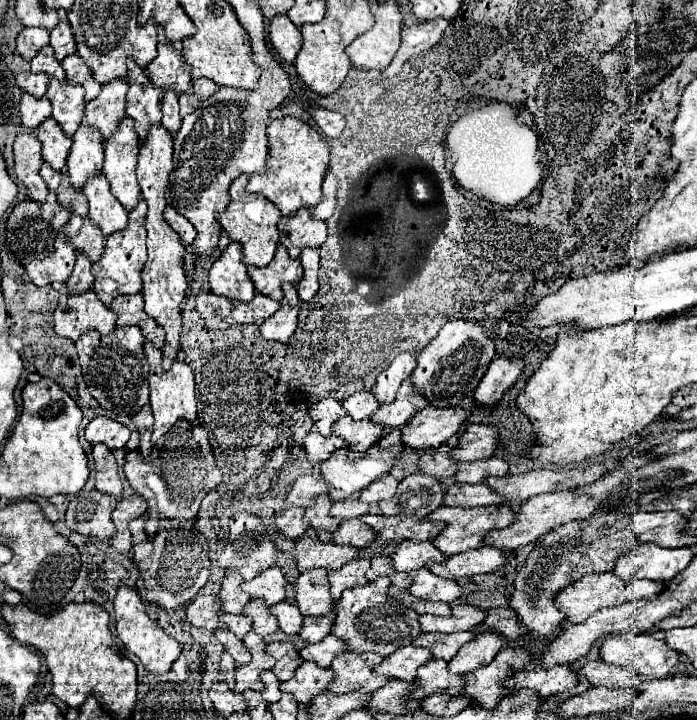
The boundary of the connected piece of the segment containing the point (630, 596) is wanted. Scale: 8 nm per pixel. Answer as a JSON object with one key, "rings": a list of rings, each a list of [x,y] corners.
{"rings":[[[615,572],[605,574],[591,574],[583,576],[583,580],[575,582],[573,586],[567,586],[563,594],[557,596],[559,608],[567,614],[567,620],[571,624],[585,622],[593,612],[599,612],[601,608],[613,608],[631,600],[655,600],[665,590],[665,582],[653,582],[653,580],[623,580]]]}

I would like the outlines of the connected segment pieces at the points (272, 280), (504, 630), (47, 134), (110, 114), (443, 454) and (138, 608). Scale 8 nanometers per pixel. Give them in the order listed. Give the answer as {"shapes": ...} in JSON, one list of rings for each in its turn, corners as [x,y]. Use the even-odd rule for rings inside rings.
{"shapes":[[[[283,244],[277,246],[273,260],[263,266],[249,266],[249,278],[253,280],[257,292],[273,298],[273,300],[281,300],[283,298],[283,284],[291,282],[297,284],[303,276],[303,266],[297,258],[291,258],[287,254],[287,248]]],[[[507,606],[507,608],[491,608],[487,610],[487,620],[483,624],[479,624],[473,630],[473,636],[477,636],[479,632],[501,632],[503,636],[507,636],[509,640],[517,640],[519,636],[525,634],[525,628],[517,622],[515,612]]],[[[47,118],[37,128],[37,138],[43,144],[43,160],[49,162],[55,170],[65,172],[65,162],[73,140],[61,130],[61,126],[53,118]]],[[[115,78],[103,84],[101,94],[87,102],[85,108],[85,122],[99,128],[103,140],[115,130],[115,122],[121,120],[125,114],[125,94],[127,94],[127,80]]],[[[427,450],[419,460],[419,468],[423,470],[423,474],[431,474],[435,478],[449,478],[457,472],[455,460],[451,458],[449,450]]],[[[125,582],[119,584],[117,588],[117,596],[115,596],[115,620],[117,620],[117,636],[119,640],[125,644],[125,648],[129,652],[133,652],[141,662],[143,666],[149,670],[149,672],[157,672],[157,674],[163,674],[171,668],[171,664],[179,658],[181,654],[181,644],[169,636],[149,614],[147,614],[147,608],[141,600],[141,594],[137,588],[131,588],[127,586]]]]}

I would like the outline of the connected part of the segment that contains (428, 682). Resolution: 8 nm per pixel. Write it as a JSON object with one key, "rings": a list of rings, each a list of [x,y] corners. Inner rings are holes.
{"rings":[[[433,658],[423,668],[419,668],[417,678],[419,678],[419,684],[423,684],[423,688],[419,688],[423,696],[435,694],[437,690],[455,696],[465,688],[465,678],[461,674],[449,672],[449,662],[441,658]]]}

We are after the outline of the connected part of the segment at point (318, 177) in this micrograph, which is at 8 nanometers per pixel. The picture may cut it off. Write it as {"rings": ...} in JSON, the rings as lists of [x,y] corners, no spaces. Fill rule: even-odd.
{"rings":[[[293,116],[271,120],[271,124],[267,126],[267,136],[269,136],[267,170],[263,174],[253,174],[249,178],[247,192],[265,196],[283,212],[283,216],[299,208],[315,206],[319,202],[321,182],[329,164],[329,146],[325,138],[317,130],[307,126],[303,120]]]}

